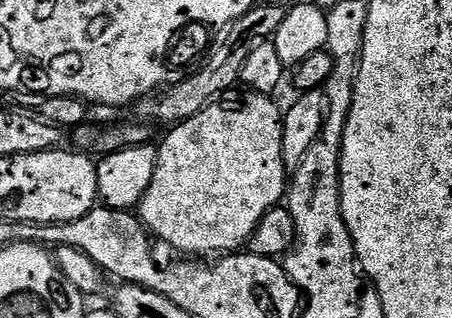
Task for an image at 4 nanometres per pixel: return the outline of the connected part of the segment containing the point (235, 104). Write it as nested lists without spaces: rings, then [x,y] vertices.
[[[240,91],[232,96],[227,99],[217,99],[211,105],[206,106],[201,113],[195,113],[194,116],[188,117],[185,121],[173,124],[165,132],[169,133],[165,135],[164,142],[159,142],[154,179],[150,183],[146,195],[140,200],[138,216],[153,237],[165,241],[166,244],[176,250],[177,254],[200,255],[196,253],[216,253],[215,255],[228,255],[233,251],[243,250],[247,246],[248,240],[254,235],[258,223],[262,223],[264,216],[275,205],[281,204],[285,200],[290,188],[290,171],[284,165],[284,156],[282,155],[282,127],[284,126],[282,109],[279,109],[272,102],[273,98],[271,96],[262,93]]]

